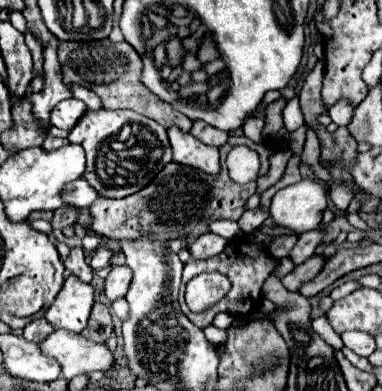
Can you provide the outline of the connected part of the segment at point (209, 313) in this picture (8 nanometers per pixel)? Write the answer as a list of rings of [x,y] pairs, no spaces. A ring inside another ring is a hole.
[[[240,236],[240,238],[236,238],[236,240],[230,242],[230,254],[228,254],[228,252],[222,252],[220,256],[214,256],[214,258],[208,258],[208,260],[190,260],[190,262],[184,266],[182,273],[181,286],[182,290],[184,290],[184,286],[186,287],[188,280],[190,280],[192,276],[198,276],[198,274],[202,274],[202,272],[222,272],[224,276],[228,276],[228,280],[230,280],[230,284],[232,284],[230,296],[226,296],[220,304],[216,304],[214,308],[206,310],[206,312],[202,312],[202,314],[190,312],[188,306],[184,304],[184,298],[182,298],[182,312],[184,312],[198,328],[206,328],[206,326],[214,320],[214,316],[216,316],[218,312],[228,312],[228,314],[232,314],[232,316],[236,316],[236,318],[244,318],[244,316],[248,316],[250,312],[254,312],[254,310],[258,308],[260,296],[262,296],[262,284],[264,284],[264,280],[268,278],[268,274],[270,274],[272,270],[274,270],[274,262],[272,262],[270,254],[268,254],[266,250],[254,246],[252,242],[248,242],[246,236]]]

